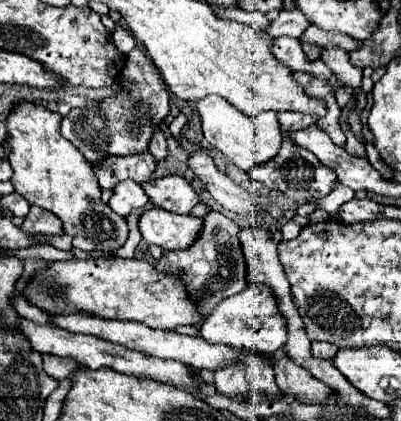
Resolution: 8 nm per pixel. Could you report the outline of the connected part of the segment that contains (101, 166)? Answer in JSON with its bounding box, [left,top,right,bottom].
[90,153,156,189]

